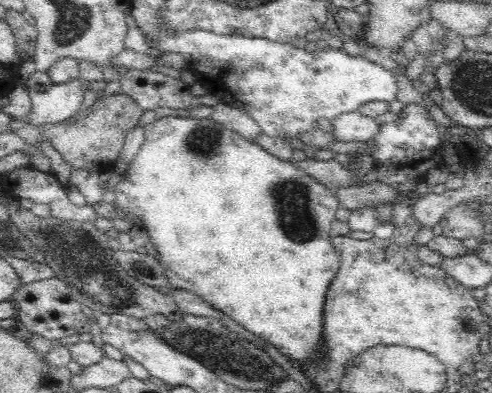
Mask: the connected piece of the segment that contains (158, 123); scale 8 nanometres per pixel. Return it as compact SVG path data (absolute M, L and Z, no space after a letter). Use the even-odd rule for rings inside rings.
M164 116L163 118L157 119L149 124L144 126L144 141L141 144L138 152L135 154L133 160L129 161L127 168L123 174L120 175L120 180L113 187L113 192L115 193L115 203L114 205L118 209L122 209L125 213L135 214L143 220L144 229L149 233L151 243L157 248L159 253L157 260L167 271L167 279L171 283L171 287L175 289L181 289L185 291L190 291L191 293L196 293L203 299L203 301L209 303L209 305L215 307L217 310L221 310L223 313L227 314L231 319L235 320L237 324L243 326L248 332L255 334L257 337L260 337L269 344L273 344L281 351L283 356L287 356L290 360L296 360L296 362L309 362L311 358L319 356L317 350L321 348L319 345L319 340L321 340L323 335L323 306L326 300L326 295L333 281L333 278L337 275L337 272L340 270L341 265L341 256L340 253L335 250L335 247L331 245L331 222L335 220L335 212L341 208L339 199L331 188L327 188L321 181L315 180L308 172L305 172L302 168L299 168L294 161L281 160L277 158L273 153L267 152L262 146L255 143L253 140L247 140L242 136L239 136L236 132L221 126L218 122L215 122L212 117L209 118L191 118L190 116Z

